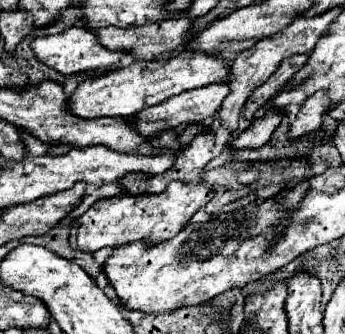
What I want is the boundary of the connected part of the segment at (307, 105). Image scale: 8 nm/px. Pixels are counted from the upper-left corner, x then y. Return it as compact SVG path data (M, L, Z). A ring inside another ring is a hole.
M325 93L311 95L297 113L295 121L291 123L291 137L301 137L307 131L317 131L323 123L323 113L329 109L329 99Z

